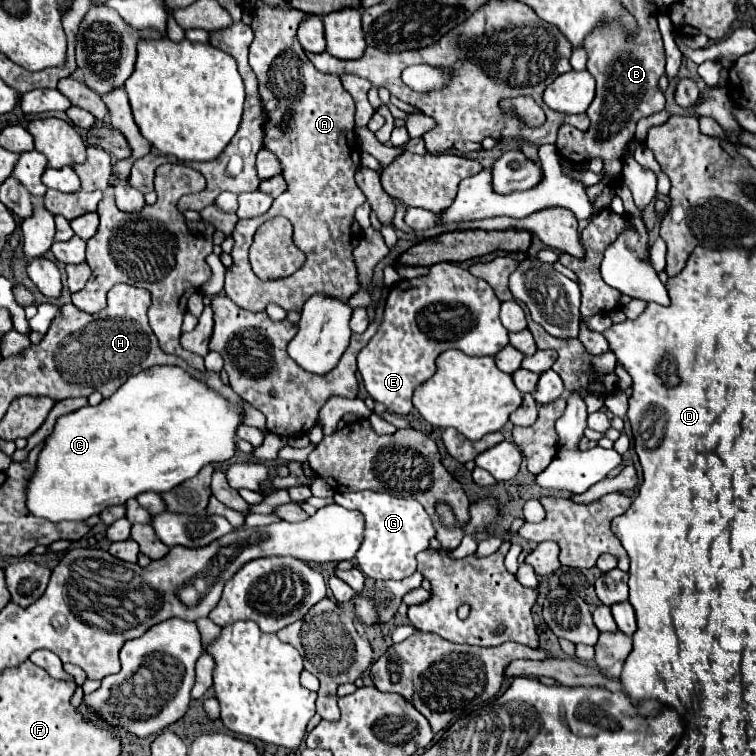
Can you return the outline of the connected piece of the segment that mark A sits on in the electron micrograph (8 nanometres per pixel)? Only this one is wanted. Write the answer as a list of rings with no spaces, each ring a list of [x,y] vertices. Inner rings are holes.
[[[258,2],[252,12],[254,42],[250,46],[250,66],[258,76],[262,104],[268,114],[268,122],[264,124],[264,130],[266,130],[264,148],[268,148],[270,152],[274,152],[280,158],[282,168],[284,168],[282,176],[288,182],[288,190],[274,200],[274,204],[270,206],[270,210],[266,214],[262,214],[258,218],[248,218],[242,222],[238,220],[234,234],[232,234],[234,236],[234,248],[232,248],[234,264],[226,272],[224,290],[238,306],[252,310],[252,312],[264,310],[270,302],[280,304],[284,310],[302,310],[304,302],[316,292],[326,292],[334,298],[350,300],[360,288],[364,288],[364,284],[358,280],[358,270],[356,270],[356,262],[354,262],[354,254],[352,254],[352,250],[358,246],[358,242],[362,238],[360,236],[362,228],[356,222],[354,212],[358,206],[362,206],[366,202],[362,190],[358,190],[358,186],[354,182],[354,172],[360,166],[360,144],[354,138],[354,100],[344,90],[338,76],[318,72],[314,68],[314,64],[306,58],[306,52],[296,38],[296,30],[298,30],[302,18],[306,18],[306,14],[302,14],[300,10],[294,10],[294,8],[282,10],[276,6],[268,6],[264,2]],[[274,216],[290,218],[290,222],[294,226],[294,236],[296,236],[294,244],[302,252],[306,252],[308,258],[306,258],[306,264],[290,278],[276,280],[276,282],[260,282],[254,276],[254,272],[250,270],[248,248],[252,244],[252,236],[258,230],[258,226]]]

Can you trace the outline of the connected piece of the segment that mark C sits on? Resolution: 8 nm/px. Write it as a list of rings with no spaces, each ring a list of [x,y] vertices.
[[[152,366],[150,370],[142,370],[140,374],[136,374],[134,378],[128,378],[110,398],[104,398],[98,406],[84,406],[68,416],[62,416],[56,422],[54,432],[46,438],[44,442],[44,450],[40,452],[38,458],[38,466],[36,472],[32,476],[32,480],[28,482],[28,500],[26,506],[34,516],[46,518],[50,522],[64,522],[64,520],[88,520],[94,514],[100,514],[104,508],[114,506],[114,504],[124,504],[130,498],[136,498],[142,492],[168,492],[174,486],[182,484],[188,478],[194,478],[202,466],[206,464],[218,464],[218,462],[226,462],[234,456],[236,452],[236,430],[244,420],[244,408],[238,402],[230,402],[226,400],[222,394],[218,394],[216,390],[212,390],[206,382],[200,382],[196,378],[192,378],[184,368],[178,366]]]

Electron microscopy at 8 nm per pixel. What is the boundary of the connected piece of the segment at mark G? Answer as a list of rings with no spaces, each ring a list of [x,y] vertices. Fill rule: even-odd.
[[[372,490],[334,494],[334,500],[344,508],[356,508],[364,516],[364,540],[356,554],[356,562],[366,576],[374,580],[402,580],[416,572],[416,554],[428,550],[430,540],[436,538],[432,520],[420,502]]]

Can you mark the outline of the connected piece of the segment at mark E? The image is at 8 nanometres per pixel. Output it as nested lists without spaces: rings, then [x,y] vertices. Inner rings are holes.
[[[440,262],[430,266],[430,272],[422,278],[400,280],[388,294],[382,322],[368,342],[368,346],[358,354],[358,372],[362,374],[364,388],[380,402],[388,412],[408,416],[412,410],[412,394],[436,372],[436,358],[448,350],[458,348],[470,356],[490,356],[498,354],[504,346],[508,346],[508,330],[500,322],[500,300],[488,282],[472,276],[468,270],[452,264]]]

